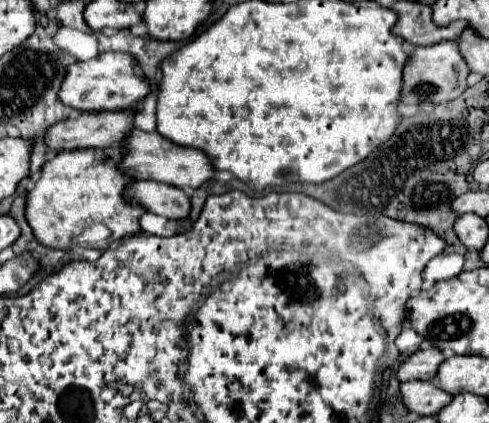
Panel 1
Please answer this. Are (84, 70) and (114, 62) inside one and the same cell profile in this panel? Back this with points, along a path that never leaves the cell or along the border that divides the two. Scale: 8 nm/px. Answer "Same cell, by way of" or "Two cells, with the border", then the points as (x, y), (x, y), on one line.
Same cell, by way of (99, 67)

